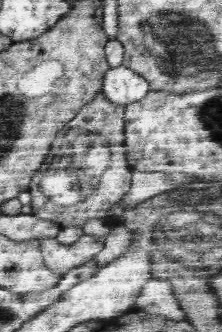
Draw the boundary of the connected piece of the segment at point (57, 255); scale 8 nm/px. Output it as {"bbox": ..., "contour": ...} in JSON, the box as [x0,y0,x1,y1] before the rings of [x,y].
{"bbox":[40,235,105,274],"contour":[[[83,235],[77,242],[70,245],[59,244],[57,238],[40,239],[40,250],[43,253],[45,265],[55,273],[66,274],[90,262],[105,246],[105,238]]]}

